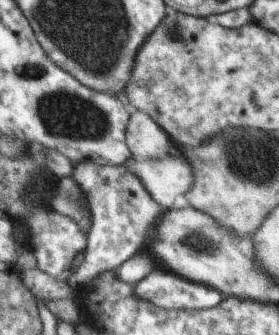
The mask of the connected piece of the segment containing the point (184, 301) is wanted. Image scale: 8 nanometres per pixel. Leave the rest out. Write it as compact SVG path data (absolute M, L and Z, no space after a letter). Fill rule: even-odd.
M153 270L137 286L139 298L163 306L163 308L183 308L183 310L205 310L217 306L227 298L222 292L213 290L204 283L183 280L165 270Z

